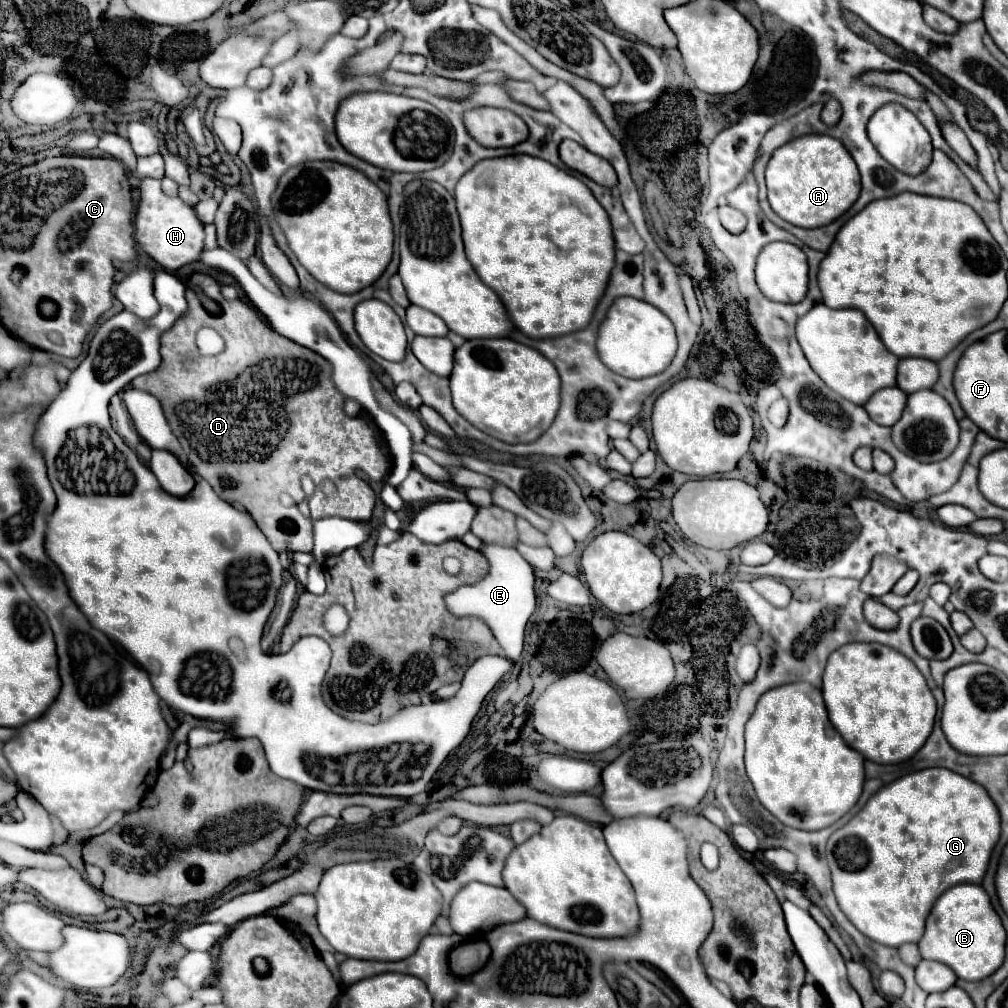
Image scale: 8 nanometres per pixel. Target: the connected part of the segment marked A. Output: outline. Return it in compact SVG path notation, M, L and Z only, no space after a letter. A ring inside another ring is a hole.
M801 135L779 147L769 159L767 191L771 209L797 227L823 227L843 215L859 197L859 171L845 145L829 135Z

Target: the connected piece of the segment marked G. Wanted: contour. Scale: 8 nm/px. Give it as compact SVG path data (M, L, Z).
M933 767L933 769L923 769L923 771L913 771L905 777L895 779L889 785L883 785L873 797L869 797L869 801L865 803L865 807L841 829L837 829L829 841L827 841L827 863L831 869L831 879L833 879L833 893L837 899L839 909L847 915L847 919L871 941L887 945L887 947L899 947L903 943L917 943L923 937L925 931L925 919L931 913L935 901L953 885L957 883L981 883L983 875L987 871L989 865L989 857L991 851L995 847L999 839L999 813L995 809L995 803L991 801L991 797L987 795L987 791L979 785L973 783L971 779L957 775L953 771L941 769L941 767Z

